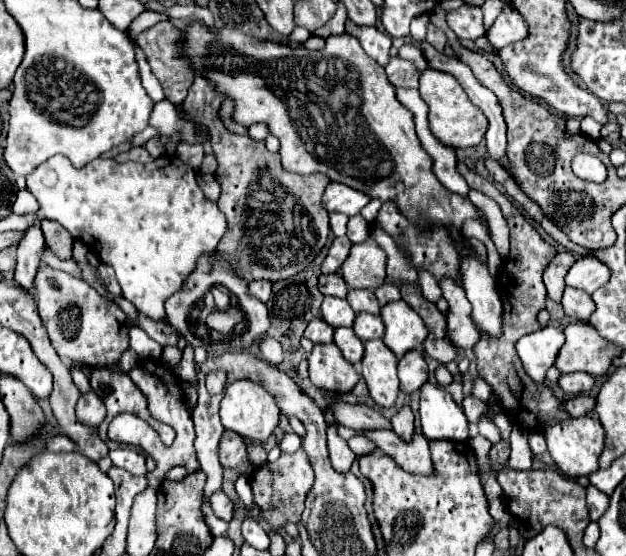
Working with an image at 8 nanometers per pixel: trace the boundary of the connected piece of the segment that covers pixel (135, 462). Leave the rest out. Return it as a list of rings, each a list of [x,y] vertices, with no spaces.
[[[117,449],[117,451],[111,451],[111,461],[113,461],[113,465],[123,467],[123,469],[127,469],[133,475],[145,475],[147,473],[145,457],[137,449]]]

